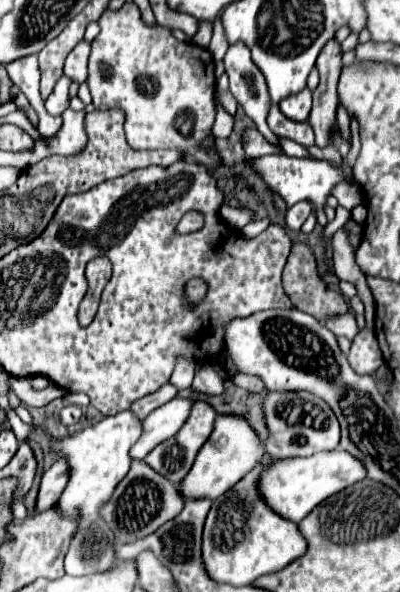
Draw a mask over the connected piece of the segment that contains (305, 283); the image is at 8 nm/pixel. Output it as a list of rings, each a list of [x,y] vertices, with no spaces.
[[[295,244],[291,248],[291,256],[289,256],[289,260],[285,264],[285,270],[283,270],[283,286],[285,286],[287,294],[293,298],[293,302],[297,304],[297,308],[301,308],[303,312],[309,312],[311,316],[315,316],[321,322],[325,318],[339,316],[339,314],[345,314],[349,310],[343,294],[329,290],[327,282],[323,280],[323,276],[317,270],[313,250],[307,244]]]

